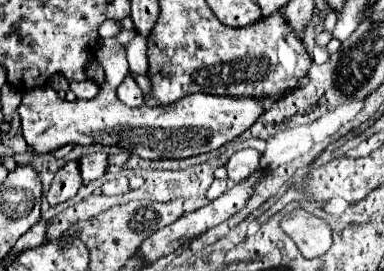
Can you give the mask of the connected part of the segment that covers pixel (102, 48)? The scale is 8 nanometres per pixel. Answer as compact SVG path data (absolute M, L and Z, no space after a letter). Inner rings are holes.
M102 39L98 43L96 61L104 67L105 82L96 99L60 99L50 85L40 85L22 95L18 107L20 121L24 121L24 139L36 153L50 153L68 143L72 145L118 145L146 161L156 159L186 159L192 155L220 149L224 143L236 139L264 113L264 101L258 97L230 97L230 95L188 95L180 103L170 105L140 105L128 107L116 97L116 87L128 75L128 61L124 45L116 39Z

